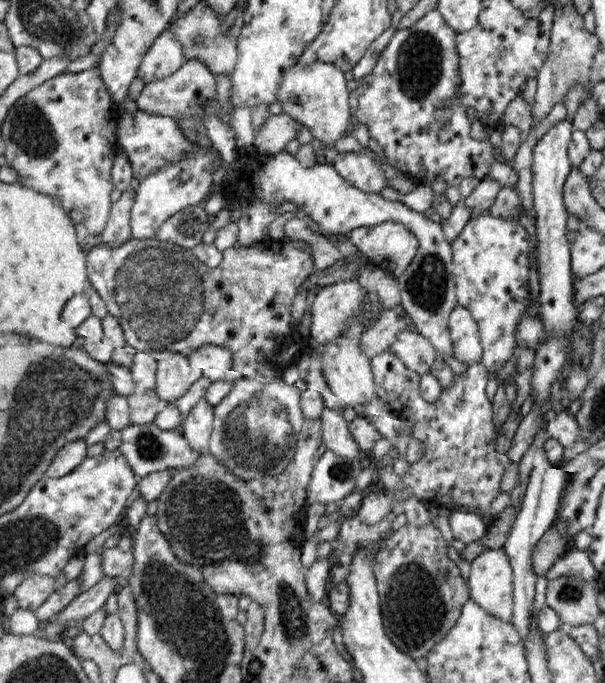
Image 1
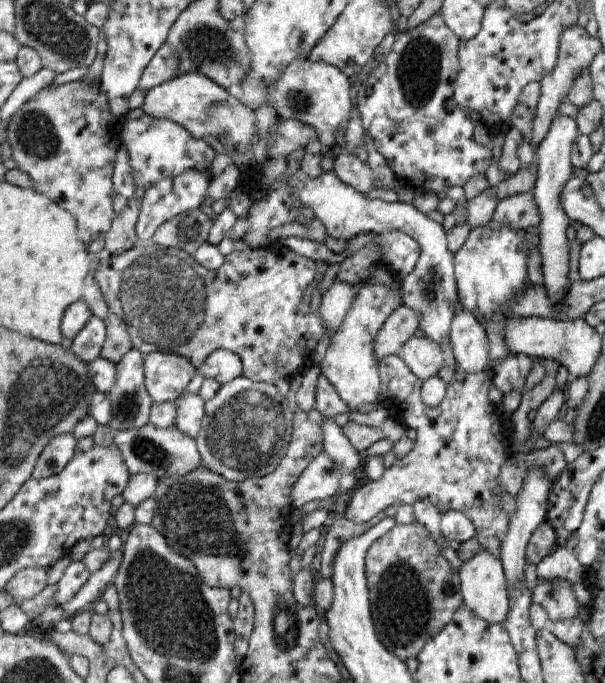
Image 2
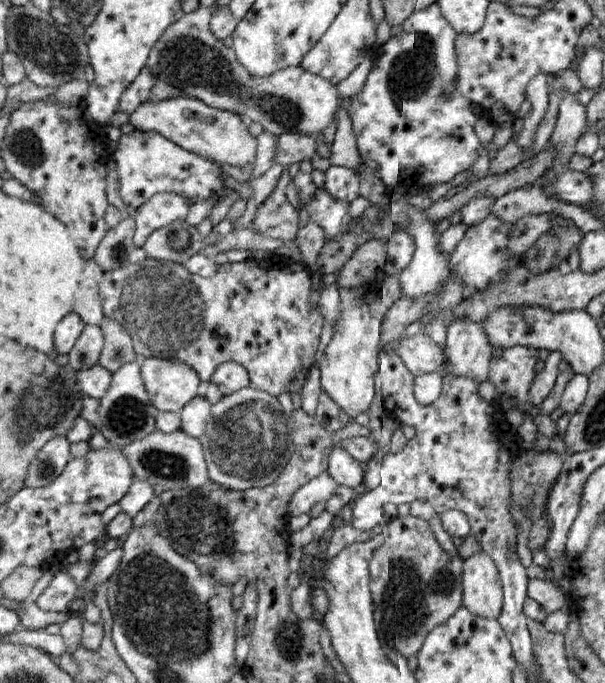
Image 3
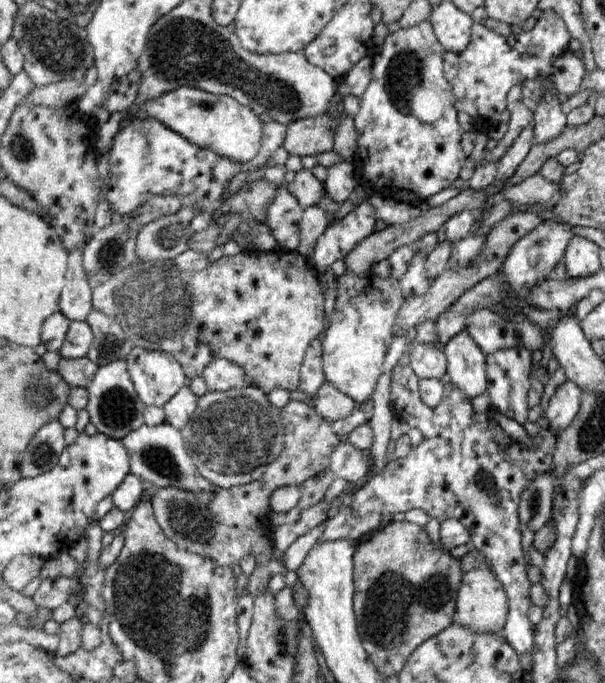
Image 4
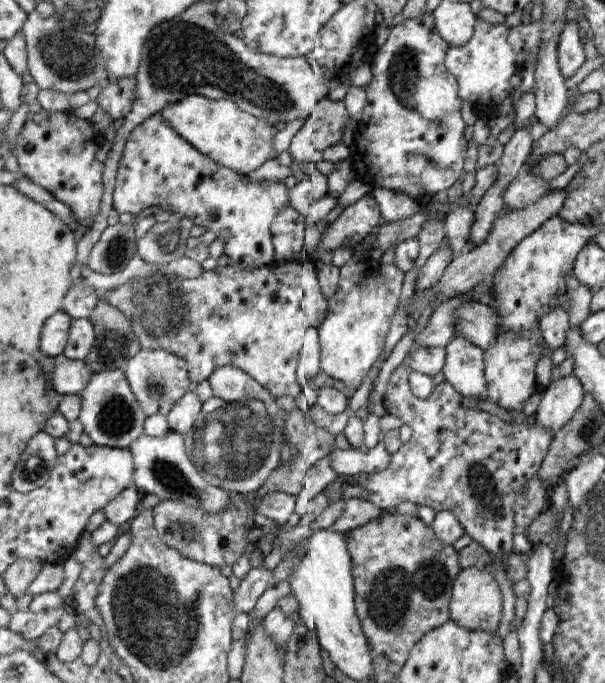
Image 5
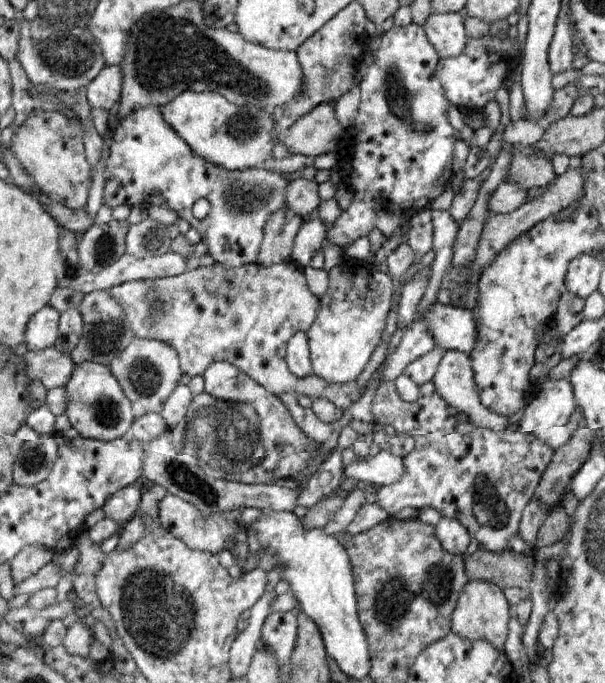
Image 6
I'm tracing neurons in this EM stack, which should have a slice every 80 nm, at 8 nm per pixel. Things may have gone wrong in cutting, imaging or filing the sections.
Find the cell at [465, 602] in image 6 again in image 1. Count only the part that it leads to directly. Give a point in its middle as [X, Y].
[492, 577]

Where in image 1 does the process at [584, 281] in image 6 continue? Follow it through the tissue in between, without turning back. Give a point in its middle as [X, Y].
[591, 252]

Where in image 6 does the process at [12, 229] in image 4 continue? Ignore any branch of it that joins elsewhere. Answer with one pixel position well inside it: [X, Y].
[0, 250]

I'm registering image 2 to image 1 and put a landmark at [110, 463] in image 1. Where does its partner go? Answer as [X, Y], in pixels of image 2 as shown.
[103, 461]

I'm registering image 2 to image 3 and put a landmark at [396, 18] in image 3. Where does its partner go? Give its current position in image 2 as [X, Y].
[400, 12]

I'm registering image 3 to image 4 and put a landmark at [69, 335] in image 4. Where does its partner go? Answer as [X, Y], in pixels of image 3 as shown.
[76, 339]

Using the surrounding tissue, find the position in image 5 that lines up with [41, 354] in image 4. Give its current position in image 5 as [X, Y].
[46, 358]

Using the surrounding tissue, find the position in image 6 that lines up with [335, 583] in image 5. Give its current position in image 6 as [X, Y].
[342, 589]

